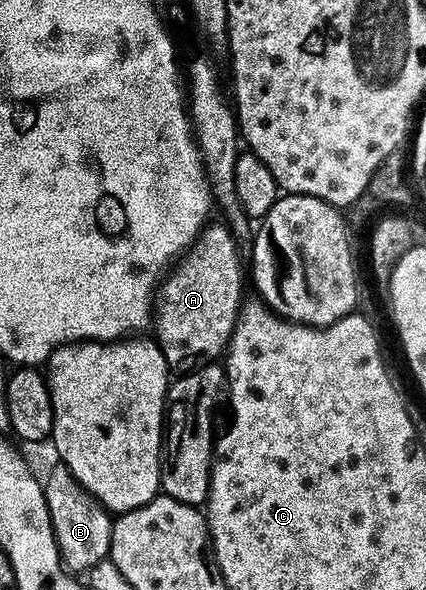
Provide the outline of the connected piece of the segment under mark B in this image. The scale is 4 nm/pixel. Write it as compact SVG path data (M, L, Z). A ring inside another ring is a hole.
M55 464L44 478L43 490L62 564L69 571L80 574L80 571L104 562L109 557L113 526L111 513L106 507L80 485L68 467L61 464Z

